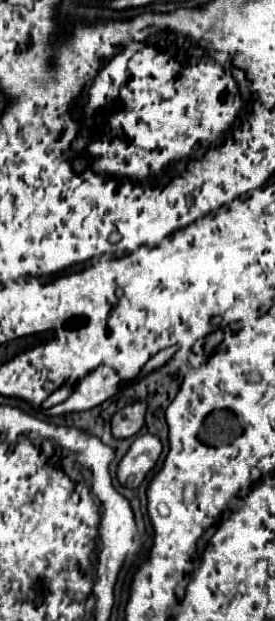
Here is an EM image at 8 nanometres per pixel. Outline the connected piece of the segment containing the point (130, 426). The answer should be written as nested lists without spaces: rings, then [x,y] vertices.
[[[134,403],[128,405],[112,415],[112,435],[116,439],[126,439],[136,435],[142,425],[144,425],[144,413],[146,413],[146,403]]]

